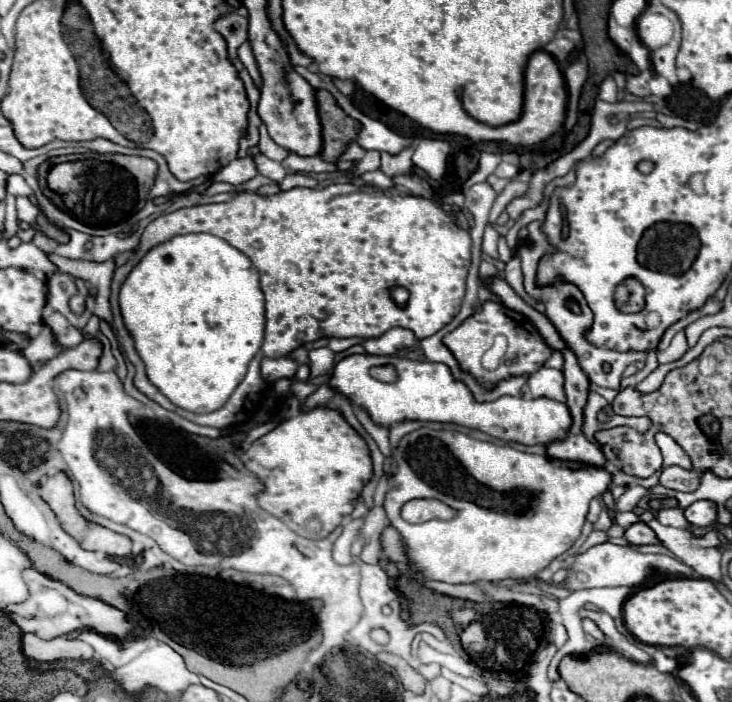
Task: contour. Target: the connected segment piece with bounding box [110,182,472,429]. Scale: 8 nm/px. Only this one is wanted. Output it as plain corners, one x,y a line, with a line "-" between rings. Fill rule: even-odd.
351,182
322,189
294,187
276,195
238,191
226,203
184,207
160,215
144,229
136,251
112,275
110,307
114,313
114,329
128,361
136,369
134,387
140,393
188,421
226,429
234,423
242,423
264,393
266,381
260,375
260,361
264,357
284,357
320,337
372,339
392,327
406,327
412,329
418,339
426,339
440,331
458,315
458,307
462,305
470,269
470,247
470,233
460,229
434,201
424,197
392,195
374,186
358,187
-
184,233
212,233
250,257
260,273
266,297
266,333
260,353
252,359
244,381
236,387
228,403
206,415
178,409
148,381
144,363
134,349
134,341
122,323
118,307
122,281
148,249
-
396,285
410,289
406,307
398,307
390,299
390,289

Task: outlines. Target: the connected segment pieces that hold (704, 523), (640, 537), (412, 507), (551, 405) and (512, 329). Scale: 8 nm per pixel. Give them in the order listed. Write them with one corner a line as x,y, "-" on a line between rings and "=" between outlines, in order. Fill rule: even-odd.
696,501
684,509
684,517
694,527
710,527
716,521
716,505
710,501
=
636,523
632,527
626,529
626,539
632,545
648,545
648,543
658,543
656,535
652,533
652,529
646,523
=
414,499
408,501
402,509
402,517
408,523
422,523
428,519
452,519
456,511
434,499
=
348,355
344,359
340,359
334,365
332,377
330,377
330,387
336,389
336,393
342,393
344,397
350,399
352,405
366,409
366,413
370,415
370,419
378,425
392,425
392,423
400,423
404,419
410,421
438,421
438,423
456,423
456,425
464,425
470,429
480,429
496,439
502,439
506,443
522,443
522,445
548,445
556,439
564,439
572,419
570,419
570,411
564,403
558,403
554,399
526,399
526,397
498,397
496,401
486,401
486,403
478,403
472,395
472,391
466,387
464,381
454,379
452,371
448,365
442,363
432,363
432,361
412,361
406,357
398,357
398,355
-
386,363
394,363
396,371
398,371
398,381
394,383
382,383
374,377
370,377
370,367
372,365
386,365
=
484,303
458,329
448,333
444,337
444,343
454,353
460,367
470,371
486,387
494,387
500,379
506,379
506,377
512,377
512,375
530,375
530,373
538,371
552,355
552,349
546,345
546,341
542,339
538,329
534,329
534,325
528,319
524,315
500,305
500,303
-
496,335
504,335
508,339
508,351
504,355
502,365
494,371
488,371
488,369
482,367
480,359
482,359
482,351
488,351
492,347

